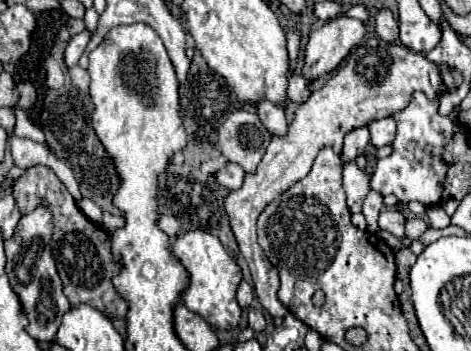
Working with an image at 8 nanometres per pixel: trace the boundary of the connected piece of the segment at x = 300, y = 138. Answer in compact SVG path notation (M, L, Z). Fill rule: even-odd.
M380 42L378 48L358 46L348 56L346 66L338 68L336 74L322 88L312 92L308 102L298 106L298 110L294 112L294 120L288 128L288 136L272 138L258 172L246 174L244 186L226 196L226 212L230 216L230 226L240 246L240 252L250 266L256 296L272 318L284 318L288 314L288 308L276 298L280 286L278 272L268 262L256 242L256 220L260 212L266 208L266 204L270 204L276 196L284 194L292 184L296 184L310 172L314 158L326 144L332 144L334 152L340 154L346 132L370 124L372 120L380 120L384 116L400 112L400 108L408 106L410 94L414 90L422 90L428 98L434 98L436 92L444 90L438 66L426 60L424 54L412 52L398 42L388 46L386 42Z

